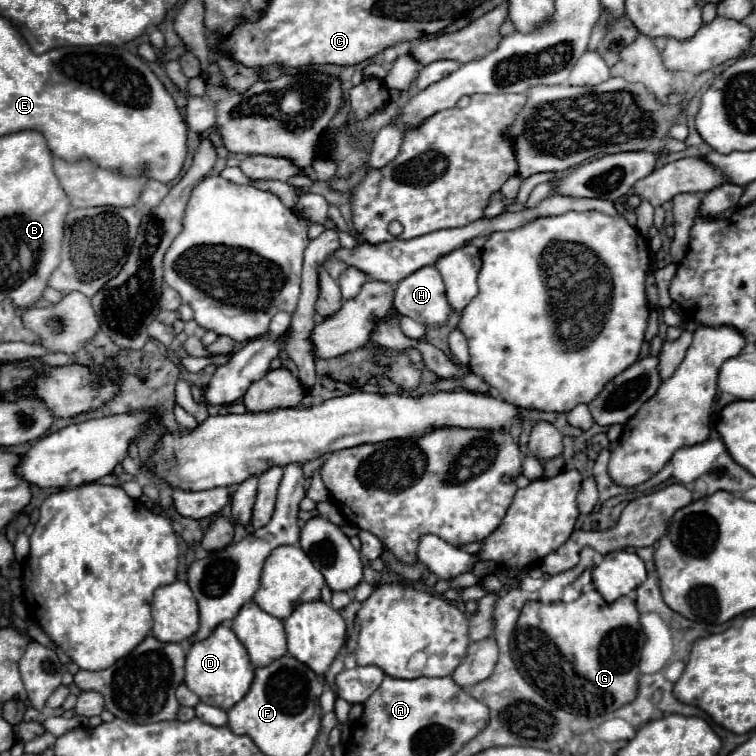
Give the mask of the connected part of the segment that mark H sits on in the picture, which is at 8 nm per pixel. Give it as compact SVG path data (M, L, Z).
M424 266L396 284L394 308L400 316L410 316L428 328L446 326L452 312L442 276L434 266Z

